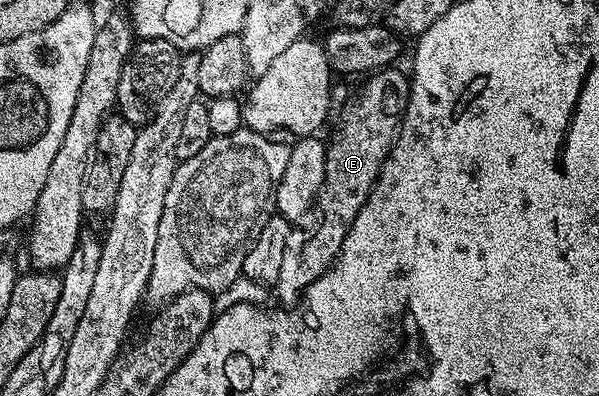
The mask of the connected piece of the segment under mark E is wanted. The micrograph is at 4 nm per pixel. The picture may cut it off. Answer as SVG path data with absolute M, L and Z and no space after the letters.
M397 66L383 67L361 80L362 88L350 99L350 104L342 111L342 120L334 131L334 136L326 143L326 176L322 188L314 199L313 208L308 216L308 221L301 225L290 227L288 245L284 245L284 258L280 260L280 277L276 284L279 304L290 305L303 298L304 292L320 278L327 268L338 258L342 249L342 242L352 225L356 221L356 213L370 196L374 182L386 158L390 156L390 148L398 135L398 128L402 125L402 114L406 111L408 97L410 96L410 80L407 72L397 71Z

